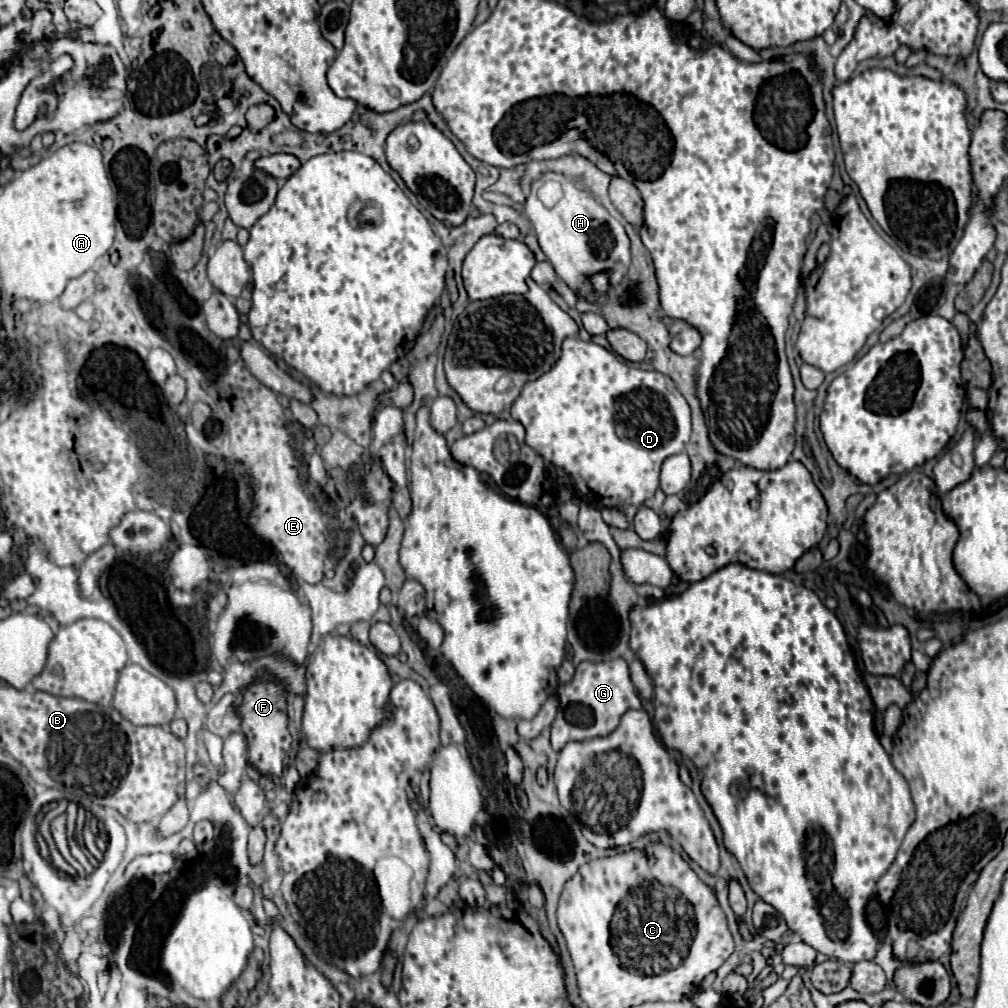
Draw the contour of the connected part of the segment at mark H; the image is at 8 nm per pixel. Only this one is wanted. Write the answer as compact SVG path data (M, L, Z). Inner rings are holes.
M545 172L541 178L537 178L531 184L531 194L527 196L525 202L525 214L537 234L541 250L555 268L555 274L563 278L571 288L589 292L581 276L589 276L589 272L599 272L601 268L613 268L613 280L617 280L617 284L627 274L631 264L631 252L629 252L629 236L623 224L587 190L579 188L565 174ZM547 180L557 180L563 186L563 198L553 208L545 208L535 194L537 188L543 186Z

